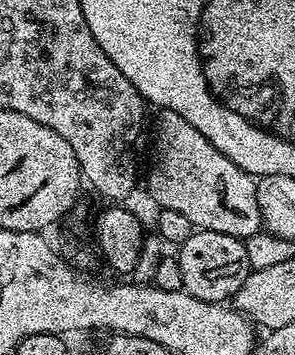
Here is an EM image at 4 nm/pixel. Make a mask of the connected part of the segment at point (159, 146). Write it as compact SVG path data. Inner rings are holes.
M170 109L156 113L147 191L157 207L181 213L198 230L211 230L242 239L260 232L262 223L258 200L255 199L256 180L231 163L181 115Z

